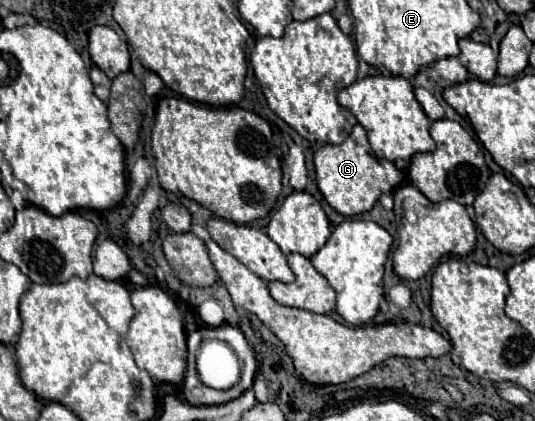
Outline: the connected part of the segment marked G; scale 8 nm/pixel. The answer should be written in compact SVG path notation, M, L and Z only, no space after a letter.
M359 123L353 127L351 135L341 145L323 145L321 149L317 149L313 155L313 165L315 165L317 185L325 201L337 213L347 217L369 211L381 193L395 191L403 181L403 173L391 161L379 159L373 153L367 141L367 131Z

